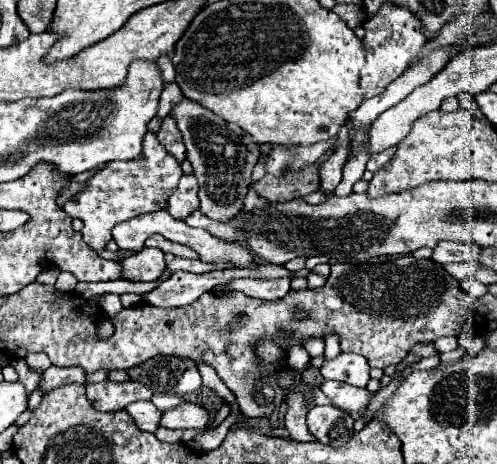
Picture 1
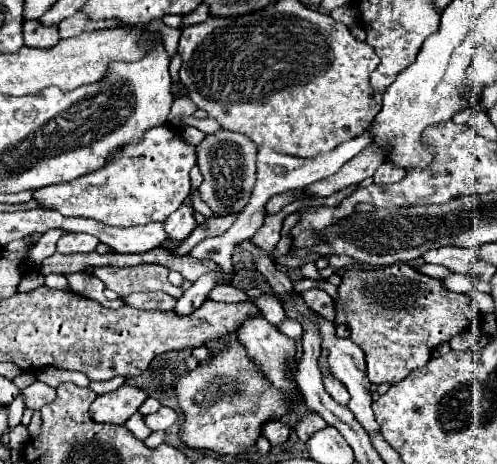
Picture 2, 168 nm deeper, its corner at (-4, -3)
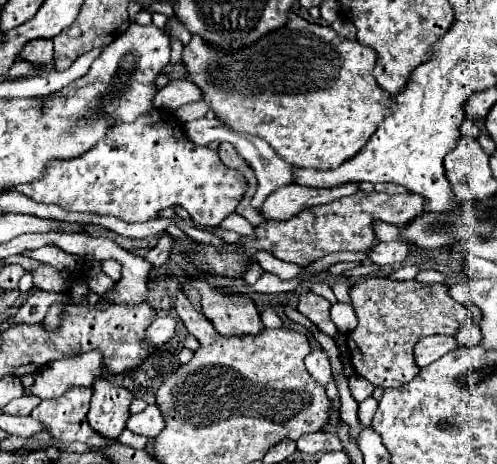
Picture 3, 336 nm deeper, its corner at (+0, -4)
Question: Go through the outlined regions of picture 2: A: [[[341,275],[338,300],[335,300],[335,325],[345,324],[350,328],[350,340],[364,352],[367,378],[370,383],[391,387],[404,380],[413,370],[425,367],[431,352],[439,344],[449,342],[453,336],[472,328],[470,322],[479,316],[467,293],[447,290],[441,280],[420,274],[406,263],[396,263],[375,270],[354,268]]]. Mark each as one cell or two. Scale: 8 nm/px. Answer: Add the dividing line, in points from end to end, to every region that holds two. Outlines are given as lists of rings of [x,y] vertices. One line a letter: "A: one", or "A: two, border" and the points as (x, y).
A: one

